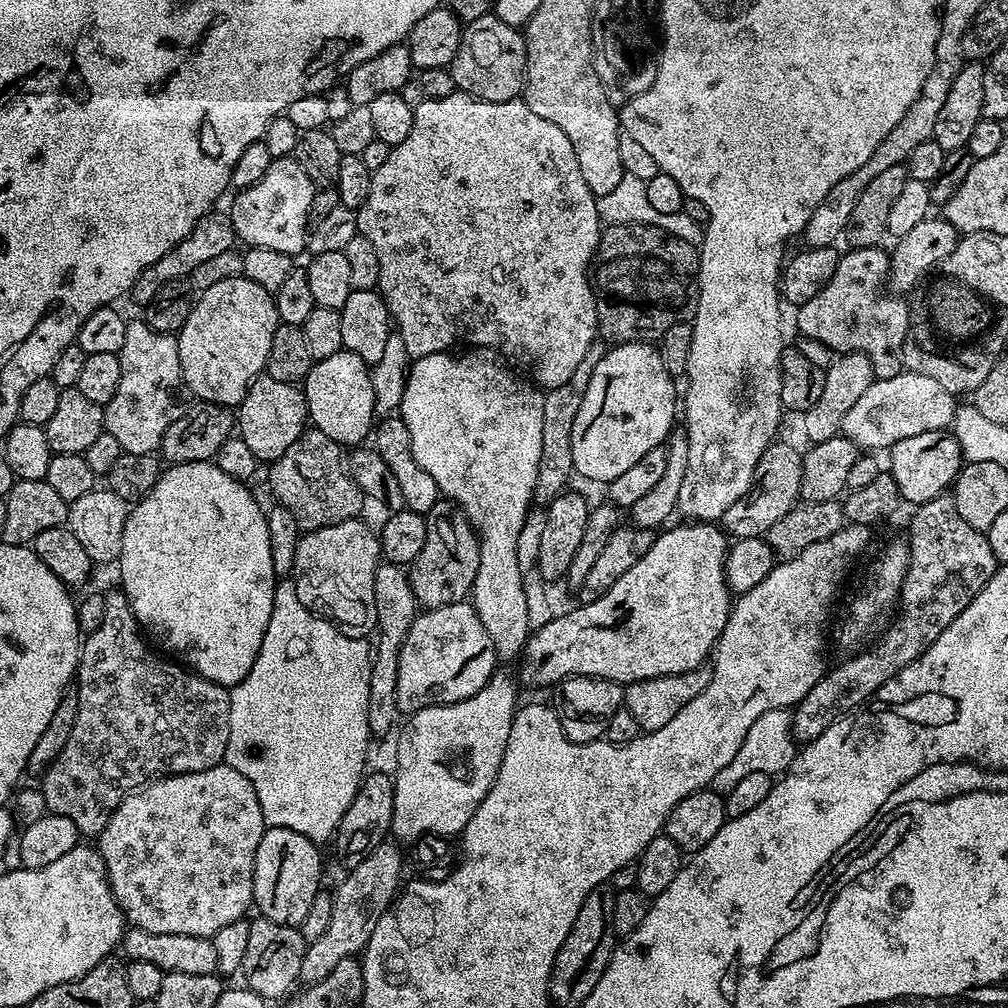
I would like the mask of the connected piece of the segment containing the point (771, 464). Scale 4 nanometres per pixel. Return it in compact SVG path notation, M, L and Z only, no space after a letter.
M774 442L762 454L758 466L752 475L752 484L726 510L722 518L722 527L729 537L741 540L742 538L754 538L764 536L791 508L795 508L800 500L800 475L802 474L802 462L804 461L801 449L796 449L792 444L780 444Z

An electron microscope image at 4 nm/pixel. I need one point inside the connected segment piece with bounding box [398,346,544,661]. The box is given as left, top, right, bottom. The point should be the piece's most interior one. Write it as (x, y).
(476, 428)

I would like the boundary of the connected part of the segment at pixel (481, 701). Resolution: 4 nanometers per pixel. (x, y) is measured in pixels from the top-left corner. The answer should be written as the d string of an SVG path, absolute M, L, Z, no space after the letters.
M497 670L493 672L487 686L478 690L478 694L462 702L423 708L407 717L408 725L396 748L396 772L394 771L396 785L390 832L393 837L397 836L397 841L415 842L422 836L456 838L463 833L464 827L478 810L482 798L486 798L506 754L506 738L510 738L510 726L518 707L518 684L513 677L512 680L503 670Z

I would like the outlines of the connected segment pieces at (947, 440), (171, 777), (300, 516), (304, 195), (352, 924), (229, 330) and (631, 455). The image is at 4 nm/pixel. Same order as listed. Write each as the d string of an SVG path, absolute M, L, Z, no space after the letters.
M948 430L902 438L902 442L887 449L886 456L886 468L892 473L898 486L900 499L905 505L912 504L911 506L919 506L945 495L951 489L962 467L960 447Z
M226 763L214 766L210 770L197 772L173 772L165 774L147 784L143 788L128 793L124 801L110 814L110 822L100 831L98 851L108 871L108 884L112 888L118 906L124 912L124 919L133 928L150 930L150 934L190 934L191 936L216 935L222 926L230 926L230 922L245 919L253 907L252 891L254 890L254 858L258 850L258 842L262 842L262 834L266 825L262 818L262 810L258 806L258 794L254 794L254 786L238 770Z
M309 427L276 460L271 461L268 484L272 487L275 503L282 505L299 522L301 529L311 530L330 526L334 522L354 520L361 515L366 497L352 481L346 467L346 456L341 445L334 443L317 428Z
M281 156L273 159L270 170L260 181L254 182L254 186L237 191L236 201L230 207L230 215L234 222L237 241L243 242L248 248L266 246L266 250L282 250L287 256L295 257L296 252L303 253L306 248L306 233L309 231L308 211L310 202L317 191L316 185L306 178L306 170L298 166L298 162L292 156Z
M392 842L379 844L358 866L347 869L344 881L332 892L334 910L330 914L330 927L322 938L311 941L302 958L300 980L305 985L317 984L342 962L342 958L356 958L363 953L370 942L370 934L374 934L374 926L378 926L378 918L388 909L401 891L400 871L406 868L406 860Z
M244 275L226 278L226 282L203 289L194 310L190 310L190 318L186 318L186 326L182 326L176 336L182 378L193 397L205 404L220 404L224 408L239 406L257 376L267 369L270 342L274 342L274 330L279 323L280 315L276 312L273 293L262 290L258 282L250 282Z
M620 342L609 347L590 374L582 406L570 434L575 475L607 485L630 470L650 450L661 447L678 420L678 384L666 370L659 351L648 342Z

